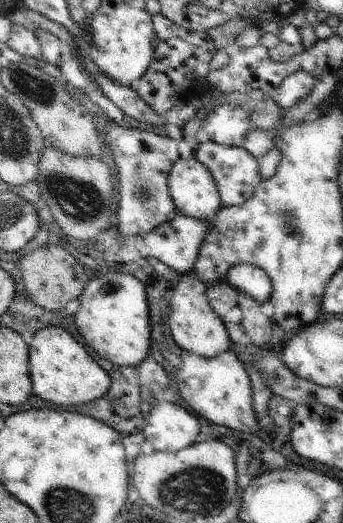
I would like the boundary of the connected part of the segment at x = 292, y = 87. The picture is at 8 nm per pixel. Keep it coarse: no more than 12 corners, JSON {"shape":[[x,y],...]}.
{"shape":[[287,76],[270,95],[285,110],[304,102],[315,76]]}

